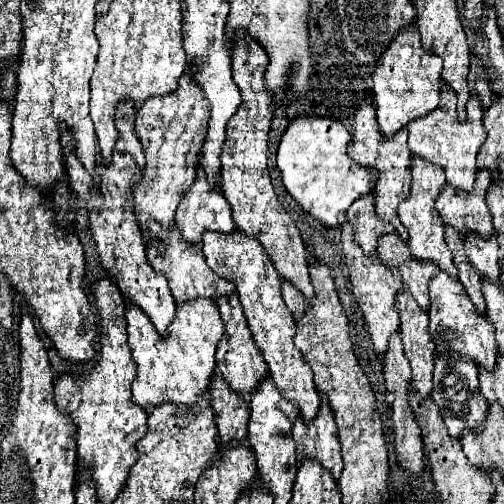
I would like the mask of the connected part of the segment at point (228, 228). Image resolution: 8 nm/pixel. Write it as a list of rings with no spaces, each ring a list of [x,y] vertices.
[[[197,155],[197,173],[195,173],[195,183],[187,189],[187,195],[183,197],[183,203],[179,203],[177,213],[175,213],[175,225],[183,233],[183,239],[189,243],[201,245],[201,235],[203,231],[221,231],[221,233],[231,233],[235,223],[231,219],[231,207],[227,199],[223,199],[223,191],[219,183],[211,187],[207,179],[203,179],[203,171],[199,171],[199,155]]]

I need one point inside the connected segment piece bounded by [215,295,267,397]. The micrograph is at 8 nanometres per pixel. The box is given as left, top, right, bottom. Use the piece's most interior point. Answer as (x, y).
(238, 358)

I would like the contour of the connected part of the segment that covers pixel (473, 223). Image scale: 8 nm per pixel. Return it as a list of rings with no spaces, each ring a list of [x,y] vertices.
[[[477,171],[473,191],[455,191],[455,187],[443,187],[435,209],[447,225],[455,225],[461,235],[467,231],[477,231],[481,235],[491,235],[493,223],[491,213],[485,203],[485,193],[491,185],[491,175],[487,171]]]

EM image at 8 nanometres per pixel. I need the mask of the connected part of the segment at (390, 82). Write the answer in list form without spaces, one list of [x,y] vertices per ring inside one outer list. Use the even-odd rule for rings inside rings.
[[[417,23],[403,27],[399,35],[383,51],[373,71],[373,95],[377,103],[377,121],[385,137],[393,137],[415,117],[427,115],[439,105],[441,93],[441,59],[427,51],[421,43]]]

